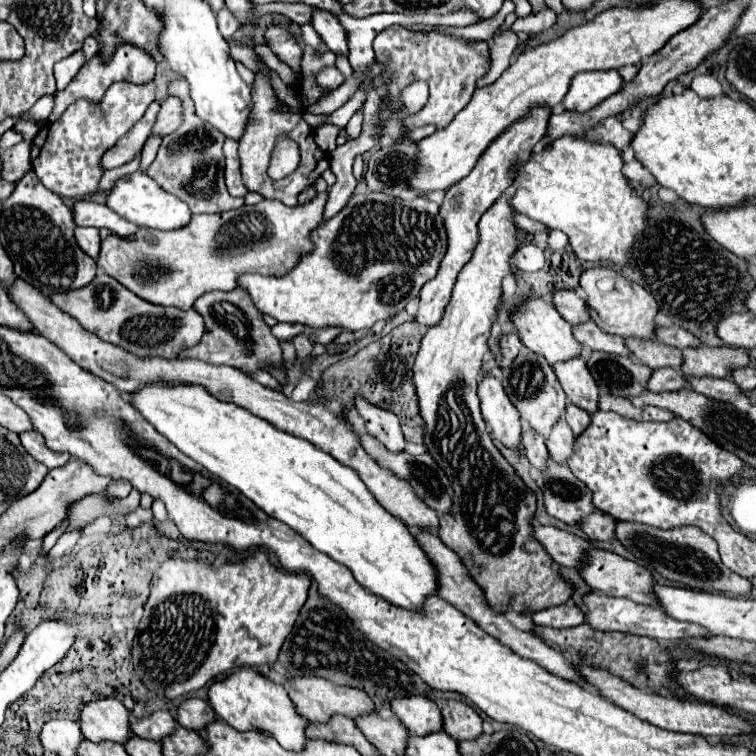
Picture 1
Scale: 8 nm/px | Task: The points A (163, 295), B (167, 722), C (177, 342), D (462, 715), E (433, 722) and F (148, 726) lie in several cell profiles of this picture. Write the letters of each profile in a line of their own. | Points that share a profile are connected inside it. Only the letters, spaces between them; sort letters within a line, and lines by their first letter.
A
B F
C
D
E

